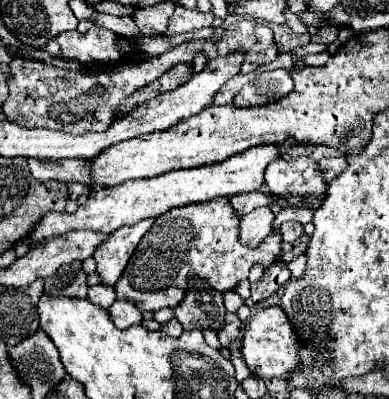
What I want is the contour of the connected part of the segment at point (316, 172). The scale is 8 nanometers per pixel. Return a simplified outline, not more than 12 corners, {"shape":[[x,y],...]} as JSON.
{"shape":[[312,157],[276,159],[268,189],[318,209],[328,183]]}

